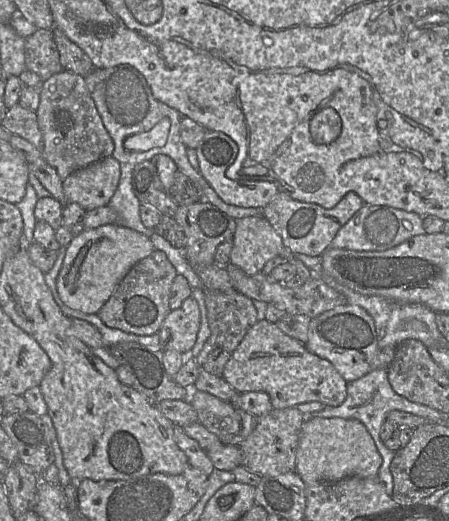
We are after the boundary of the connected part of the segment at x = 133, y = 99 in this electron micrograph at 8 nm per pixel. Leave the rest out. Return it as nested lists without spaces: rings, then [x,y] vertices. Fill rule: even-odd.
[[[120,64],[109,68],[95,69],[85,77],[85,82],[103,124],[113,140],[114,150],[111,156],[120,164],[121,173],[118,187],[108,204],[116,213],[115,224],[138,231],[147,237],[154,233],[154,229],[145,227],[141,221],[141,202],[132,189],[132,173],[137,164],[150,160],[158,154],[168,155],[177,165],[177,170],[191,179],[199,191],[202,202],[215,205],[236,220],[261,215],[260,209],[236,206],[223,201],[200,171],[192,167],[187,157],[187,147],[180,136],[180,113],[153,96],[146,79],[135,67],[129,64]]]

